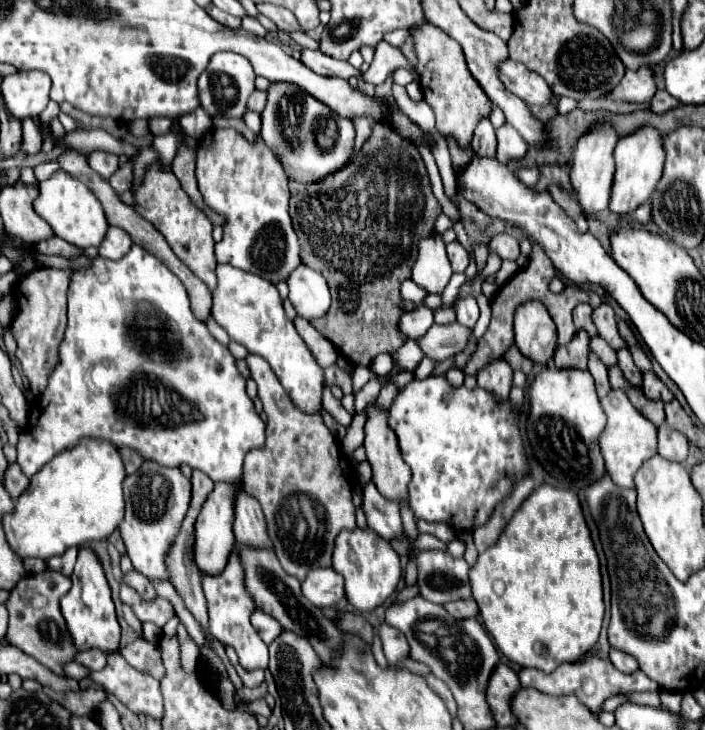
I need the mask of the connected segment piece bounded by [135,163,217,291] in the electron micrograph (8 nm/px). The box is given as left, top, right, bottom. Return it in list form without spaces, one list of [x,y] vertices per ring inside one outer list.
[[[159,163],[149,165],[141,187],[135,189],[135,199],[137,199],[135,211],[147,221],[151,221],[165,235],[173,253],[213,291],[217,287],[217,277],[215,277],[217,259],[213,253],[215,241],[211,237],[211,221],[201,209],[197,209],[191,203],[191,199],[181,189],[179,179],[173,175],[173,171]]]

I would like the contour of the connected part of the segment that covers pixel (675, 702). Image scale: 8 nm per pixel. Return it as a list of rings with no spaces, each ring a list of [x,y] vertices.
[[[661,691],[661,705],[673,713],[679,711],[679,703],[681,703],[681,693],[675,691]]]

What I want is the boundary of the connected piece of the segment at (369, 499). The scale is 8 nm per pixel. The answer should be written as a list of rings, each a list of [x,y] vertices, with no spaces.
[[[373,483],[363,487],[363,509],[367,515],[367,525],[377,531],[383,539],[395,541],[403,535],[399,505],[391,499],[385,499]]]

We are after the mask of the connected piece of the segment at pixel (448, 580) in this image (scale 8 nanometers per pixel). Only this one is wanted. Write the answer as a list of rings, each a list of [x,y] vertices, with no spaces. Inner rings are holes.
[[[421,551],[417,555],[417,567],[417,585],[425,599],[445,605],[471,597],[469,565],[465,559],[455,559],[447,551]]]

